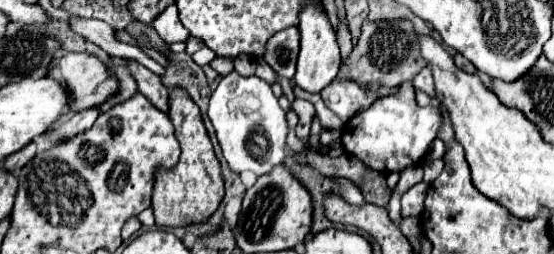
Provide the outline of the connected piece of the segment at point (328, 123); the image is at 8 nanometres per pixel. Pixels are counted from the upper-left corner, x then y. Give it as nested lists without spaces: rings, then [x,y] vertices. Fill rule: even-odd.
[[[294,87],[294,95],[296,95],[296,97],[306,99],[306,101],[310,101],[310,103],[314,105],[316,115],[320,117],[322,129],[340,129],[340,127],[344,125],[344,123],[342,123],[342,119],[340,119],[336,113],[332,113],[332,111],[324,105],[324,101],[322,101],[322,97],[320,97],[320,95],[310,95],[310,93],[306,93],[306,91],[300,91],[298,87]]]

